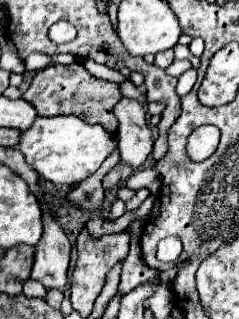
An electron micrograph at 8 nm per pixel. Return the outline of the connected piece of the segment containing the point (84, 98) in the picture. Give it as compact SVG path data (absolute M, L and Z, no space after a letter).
M81 63L51 65L37 71L29 89L23 93L23 99L29 101L41 117L75 115L85 123L101 123L107 131L117 131L117 119L113 115L113 105L117 103L117 99L121 99L117 83L95 79L85 71Z

